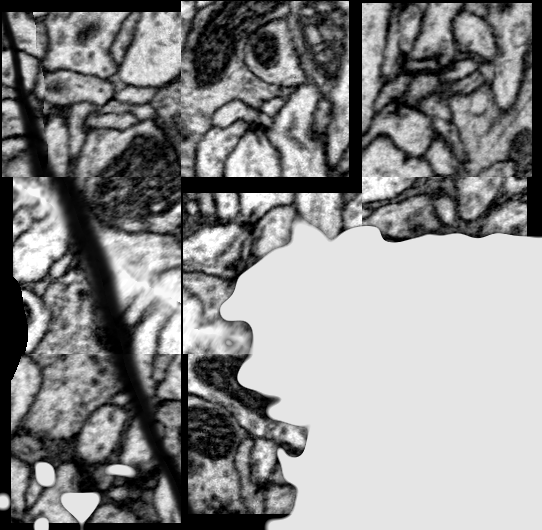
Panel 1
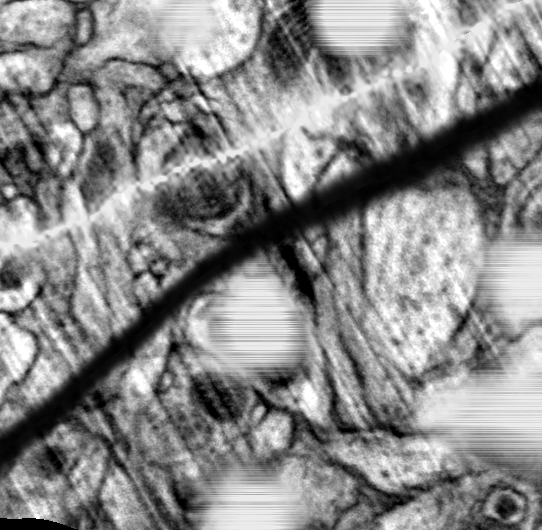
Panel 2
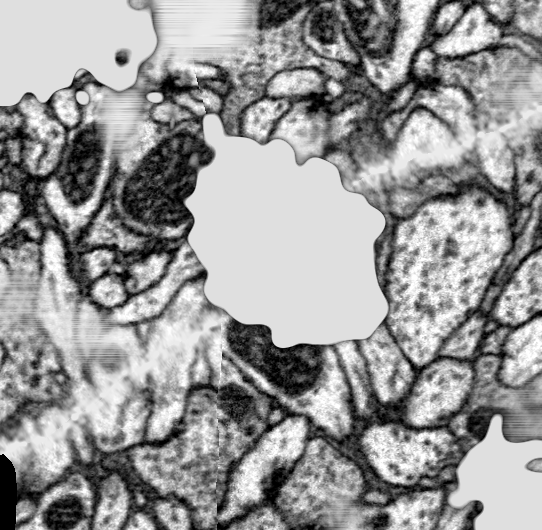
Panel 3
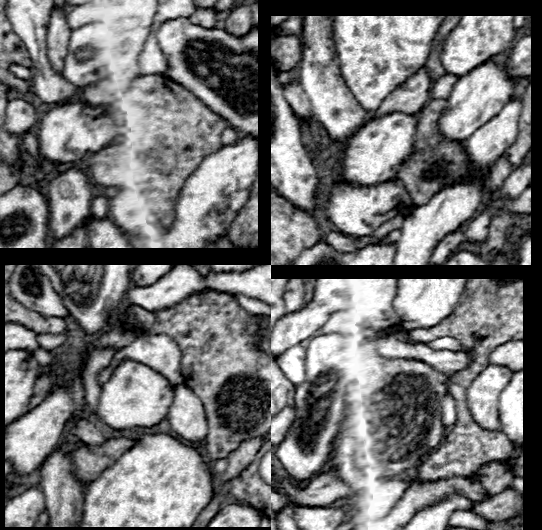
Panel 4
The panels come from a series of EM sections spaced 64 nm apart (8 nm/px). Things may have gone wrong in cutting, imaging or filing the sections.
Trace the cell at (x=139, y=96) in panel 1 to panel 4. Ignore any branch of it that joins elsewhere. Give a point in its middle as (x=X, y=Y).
(x=388, y=415)

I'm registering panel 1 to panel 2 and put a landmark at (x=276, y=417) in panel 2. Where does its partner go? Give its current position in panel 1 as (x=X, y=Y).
(x=263, y=449)

